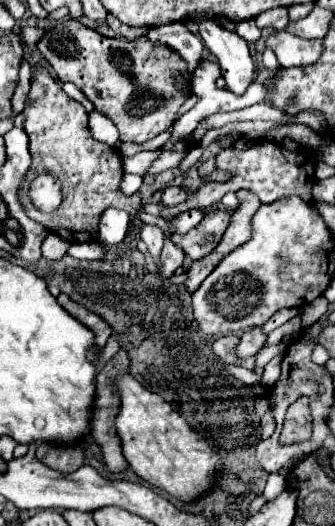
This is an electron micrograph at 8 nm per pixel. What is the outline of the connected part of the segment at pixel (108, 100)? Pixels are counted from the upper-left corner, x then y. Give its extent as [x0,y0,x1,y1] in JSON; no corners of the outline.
[38,18,190,142]

